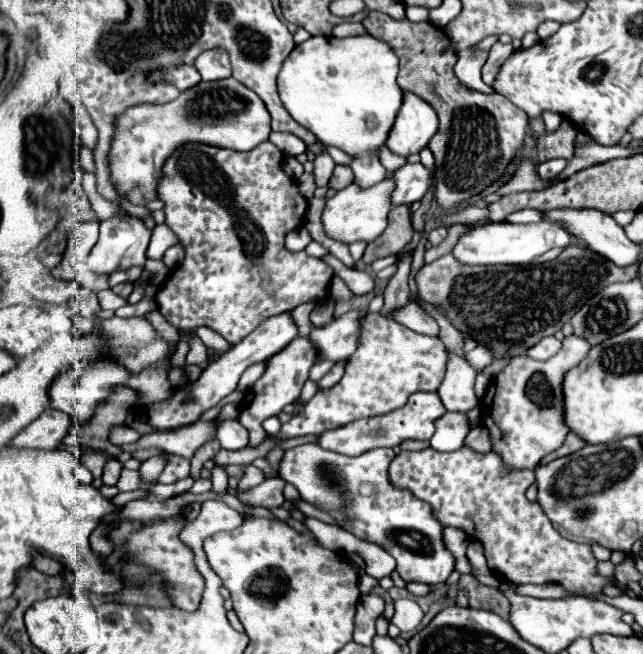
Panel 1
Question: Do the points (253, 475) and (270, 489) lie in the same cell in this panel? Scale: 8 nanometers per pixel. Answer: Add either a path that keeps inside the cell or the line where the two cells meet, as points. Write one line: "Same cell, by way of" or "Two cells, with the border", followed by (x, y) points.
Two cells, with the border (236, 493), (247, 492), (247, 490), (251, 490), (251, 488), (254, 488), (255, 486), (262, 484), (266, 479)

